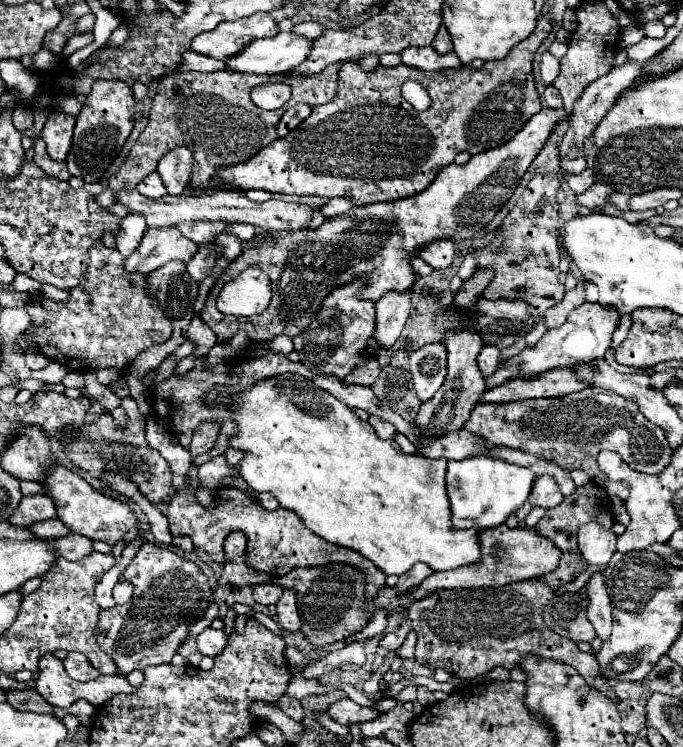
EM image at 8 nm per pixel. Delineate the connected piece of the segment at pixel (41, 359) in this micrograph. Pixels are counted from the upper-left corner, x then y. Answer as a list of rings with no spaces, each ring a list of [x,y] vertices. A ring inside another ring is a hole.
[[[33,351],[31,353],[25,353],[25,362],[31,370],[41,370],[50,363],[50,360],[44,357],[42,353]]]

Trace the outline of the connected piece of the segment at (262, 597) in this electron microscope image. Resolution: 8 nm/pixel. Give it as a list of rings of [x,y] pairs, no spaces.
[[[262,583],[262,585],[254,585],[252,589],[254,589],[254,599],[260,605],[274,605],[282,595],[282,587],[276,583]]]

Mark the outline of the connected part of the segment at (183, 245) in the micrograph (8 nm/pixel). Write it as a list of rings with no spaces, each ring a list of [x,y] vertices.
[[[176,227],[148,229],[142,237],[140,247],[126,259],[124,269],[128,273],[148,275],[170,261],[180,261],[188,265],[196,253],[198,245],[186,239]]]

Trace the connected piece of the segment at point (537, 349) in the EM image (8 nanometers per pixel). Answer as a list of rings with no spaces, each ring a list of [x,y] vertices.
[[[588,301],[582,303],[568,315],[564,325],[560,325],[556,329],[548,329],[536,345],[524,349],[520,355],[502,363],[498,367],[498,371],[486,379],[486,387],[496,387],[512,377],[532,377],[532,375],[544,373],[548,369],[568,367],[568,365],[574,365],[580,361],[588,363],[592,359],[604,357],[606,349],[610,347],[610,339],[620,325],[620,319],[622,319],[622,313],[618,309],[614,309],[612,305],[600,305],[600,303],[588,303]]]

